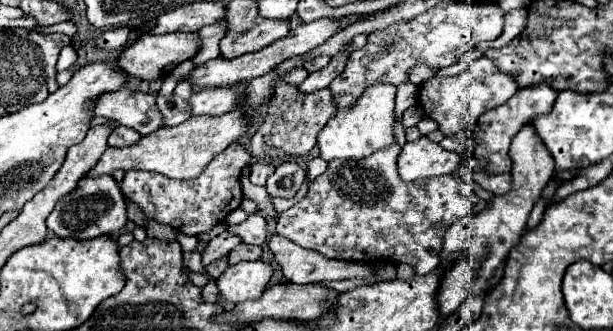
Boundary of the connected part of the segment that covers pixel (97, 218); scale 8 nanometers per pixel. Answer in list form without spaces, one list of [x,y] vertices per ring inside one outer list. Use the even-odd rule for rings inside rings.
[[[110,174],[104,176],[84,176],[76,190],[62,196],[52,214],[48,216],[48,230],[54,232],[60,238],[74,238],[74,240],[90,240],[102,234],[116,234],[126,226],[128,218],[126,218],[126,204],[124,204],[124,196],[120,192],[120,186],[114,182],[114,178]]]

